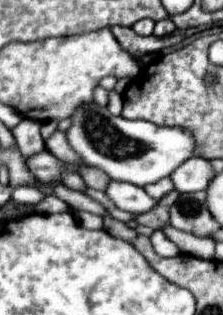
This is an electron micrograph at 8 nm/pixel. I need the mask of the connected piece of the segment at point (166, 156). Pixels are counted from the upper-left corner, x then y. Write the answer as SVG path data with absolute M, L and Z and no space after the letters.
M94 101L82 103L70 119L72 125L66 131L70 147L74 147L80 159L88 165L106 171L106 175L116 181L128 181L144 187L146 183L156 183L158 179L168 177L182 161L194 155L194 139L188 131L180 127L160 127L142 119L128 121L112 115L108 107L100 107Z

